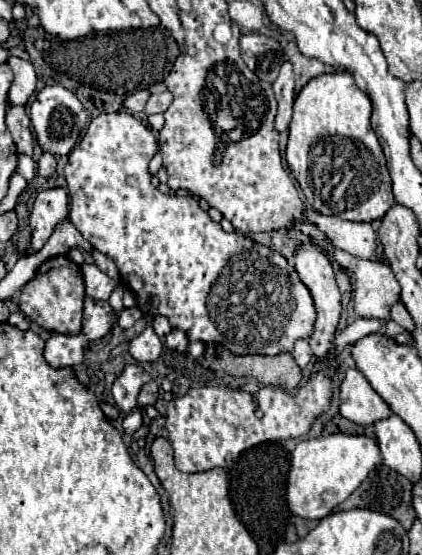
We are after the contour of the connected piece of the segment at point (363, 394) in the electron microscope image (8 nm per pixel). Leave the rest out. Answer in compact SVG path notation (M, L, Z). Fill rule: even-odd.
M349 369L341 385L341 415L359 425L375 425L383 417L391 417L391 407L379 397L359 369Z

